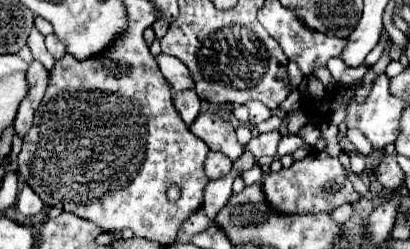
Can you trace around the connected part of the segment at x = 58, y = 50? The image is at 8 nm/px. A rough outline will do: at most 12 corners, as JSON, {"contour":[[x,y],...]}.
{"contour":[[53,33],[47,35],[47,51],[55,59],[65,55],[63,43],[55,39]]}

